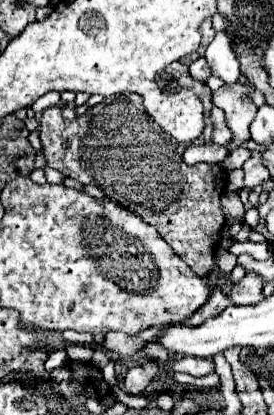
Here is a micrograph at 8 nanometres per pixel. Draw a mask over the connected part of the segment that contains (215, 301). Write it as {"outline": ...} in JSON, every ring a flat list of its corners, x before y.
{"outline":[[214,286,214,288,212,288,212,296,208,298,208,304,200,306,200,310,198,310,198,312,194,312,194,314,186,320,186,324,196,326,196,324,204,322,206,318,216,316,218,312,222,312,228,304,232,304,232,302,230,302,230,298,220,290,220,286]]}

